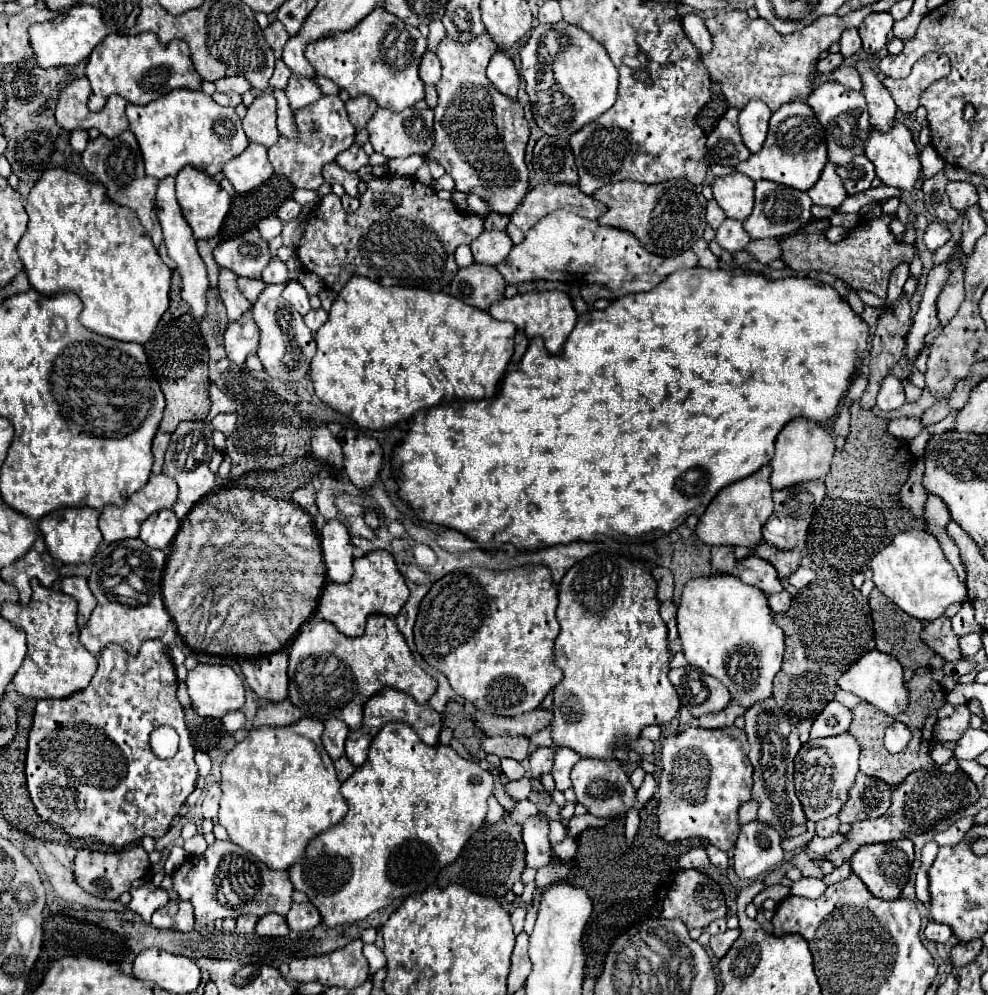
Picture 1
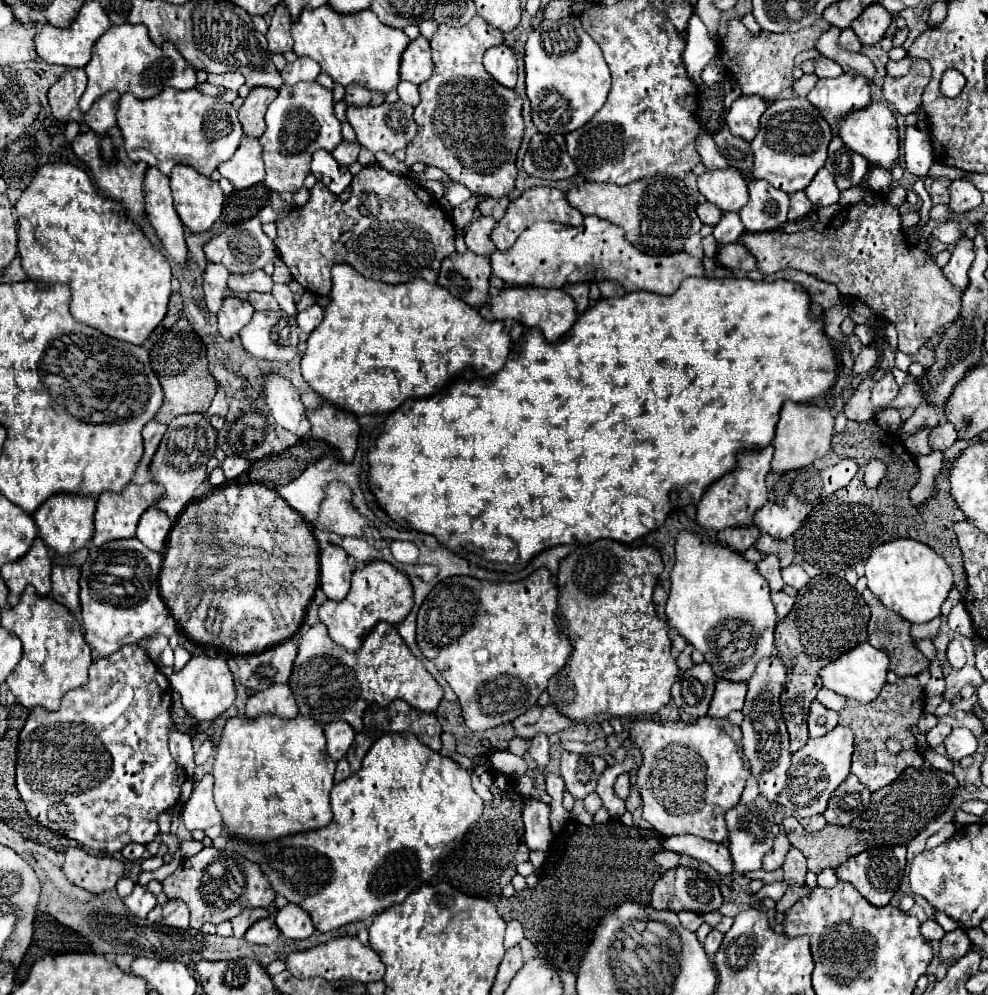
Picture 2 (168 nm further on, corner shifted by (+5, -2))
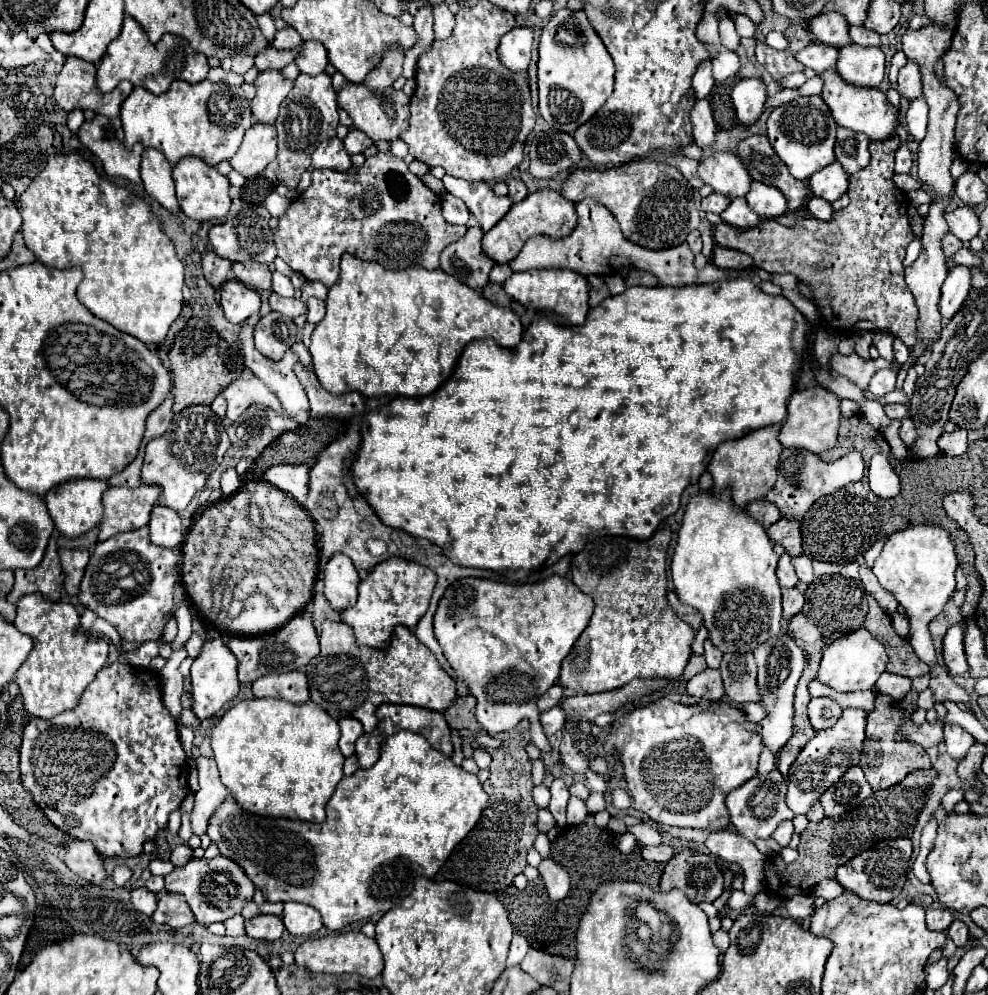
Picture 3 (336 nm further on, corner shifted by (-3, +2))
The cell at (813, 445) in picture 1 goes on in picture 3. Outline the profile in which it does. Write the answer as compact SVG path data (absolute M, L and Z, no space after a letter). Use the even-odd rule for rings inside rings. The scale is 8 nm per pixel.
M810 386L796 390L788 400L788 416L780 430L780 444L784 448L806 448L814 454L834 448L840 424L840 400L834 392L822 386Z

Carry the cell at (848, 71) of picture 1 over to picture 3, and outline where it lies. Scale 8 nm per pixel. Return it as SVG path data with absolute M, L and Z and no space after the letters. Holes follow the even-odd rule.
M810 44L796 52L796 60L800 60L804 66L812 68L816 74L826 72L828 68L836 66L838 60L838 50L826 44Z

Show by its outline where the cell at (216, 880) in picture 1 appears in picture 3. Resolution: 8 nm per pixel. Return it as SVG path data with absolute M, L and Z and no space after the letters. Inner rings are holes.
M216 856L212 860L192 858L186 866L174 868L166 876L166 890L182 894L188 906L192 908L196 922L202 926L210 926L212 922L224 922L234 914L240 914L244 904L252 900L256 886L246 878L244 870L238 864L234 864L230 858Z

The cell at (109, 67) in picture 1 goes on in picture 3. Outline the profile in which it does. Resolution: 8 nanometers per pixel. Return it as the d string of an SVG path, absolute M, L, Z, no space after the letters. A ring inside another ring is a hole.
M126 16L120 36L108 46L104 58L100 60L96 84L98 84L100 92L110 92L114 86L118 86L118 82L128 80L134 86L142 86L158 96L158 94L166 92L174 80L186 80L190 84L202 82L206 78L208 70L210 70L210 66L206 62L206 56L192 50L190 42L186 38L180 38L174 34L164 34L156 44L152 44L148 40L146 32L142 30L142 26L134 18Z

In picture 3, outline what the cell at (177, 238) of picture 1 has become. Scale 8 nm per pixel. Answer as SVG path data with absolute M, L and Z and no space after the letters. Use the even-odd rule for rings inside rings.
M144 148L142 152L142 164L140 164L140 178L146 188L146 192L156 198L164 208L170 212L178 212L178 200L174 192L174 180L172 180L172 166L162 156L162 152Z

